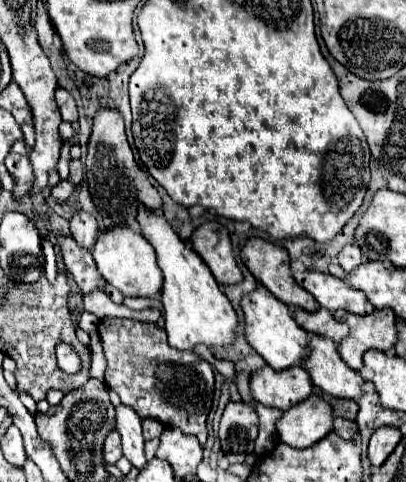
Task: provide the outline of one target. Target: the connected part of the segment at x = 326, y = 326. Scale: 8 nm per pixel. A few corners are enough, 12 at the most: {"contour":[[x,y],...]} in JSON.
{"contour":[[327,309],[293,313],[309,335],[329,337],[341,343],[349,327],[333,319]]}

